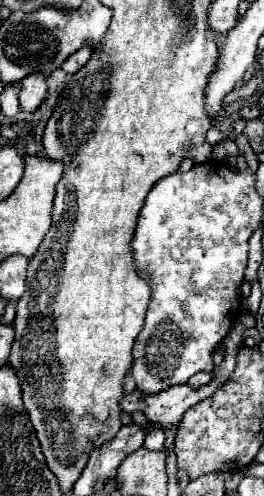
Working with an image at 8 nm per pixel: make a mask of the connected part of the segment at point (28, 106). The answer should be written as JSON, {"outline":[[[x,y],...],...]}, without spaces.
{"outline":[[[28,74],[26,78],[20,80],[20,90],[18,90],[18,96],[20,96],[20,108],[26,110],[26,112],[34,112],[40,102],[44,102],[48,94],[48,86],[46,86],[46,76],[44,74]]]}

